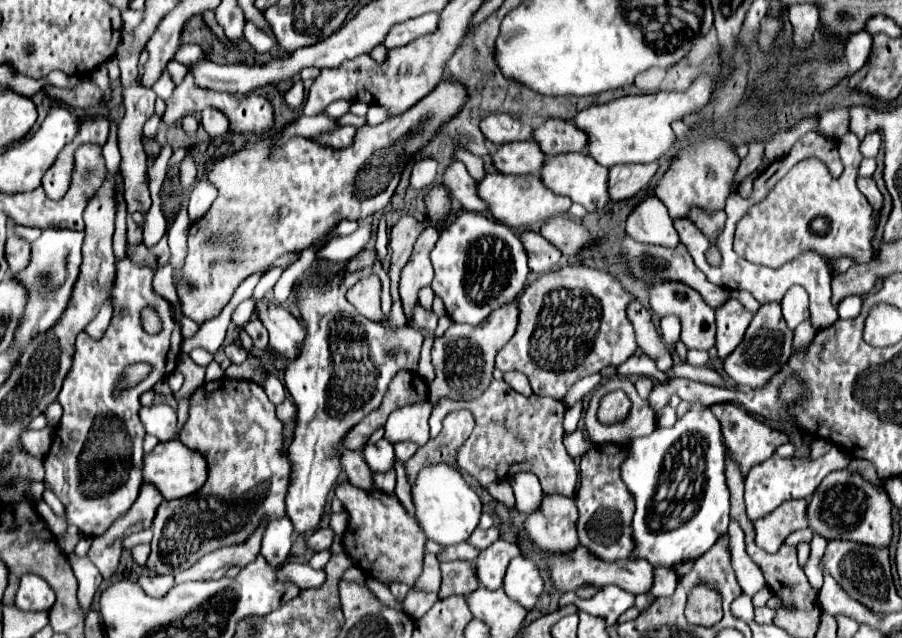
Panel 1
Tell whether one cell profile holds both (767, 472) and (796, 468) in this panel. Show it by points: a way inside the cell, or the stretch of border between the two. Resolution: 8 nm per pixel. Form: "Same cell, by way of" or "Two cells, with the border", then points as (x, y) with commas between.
Same cell, by way of (784, 477)

